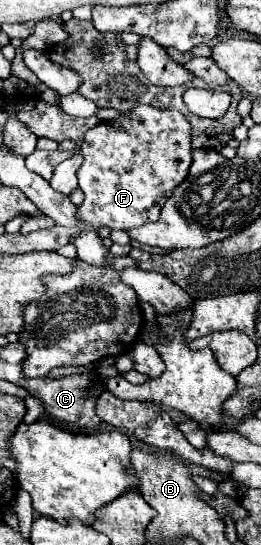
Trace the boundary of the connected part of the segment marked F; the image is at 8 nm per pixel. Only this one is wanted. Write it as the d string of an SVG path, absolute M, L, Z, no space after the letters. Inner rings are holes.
M140 105L124 115L126 117L116 119L112 123L96 125L92 131L86 133L88 137L84 137L84 143L80 145L84 163L78 169L78 181L86 199L78 207L76 215L86 223L90 223L94 229L106 225L110 229L128 231L144 223L158 221L162 205L172 195L172 189L184 181L184 177L188 175L188 167L192 163L190 123L186 121L186 117L182 117L180 111L172 111L172 109L162 111L148 105Z

